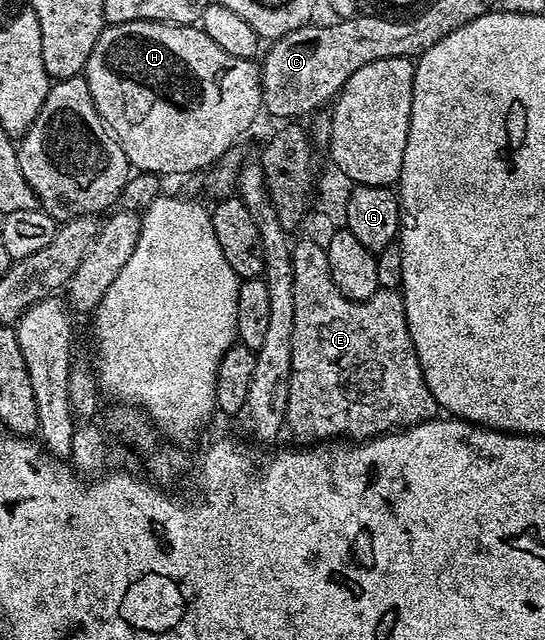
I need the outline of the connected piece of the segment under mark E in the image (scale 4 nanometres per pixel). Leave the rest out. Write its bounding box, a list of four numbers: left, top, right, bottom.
[285,240,439,442]

